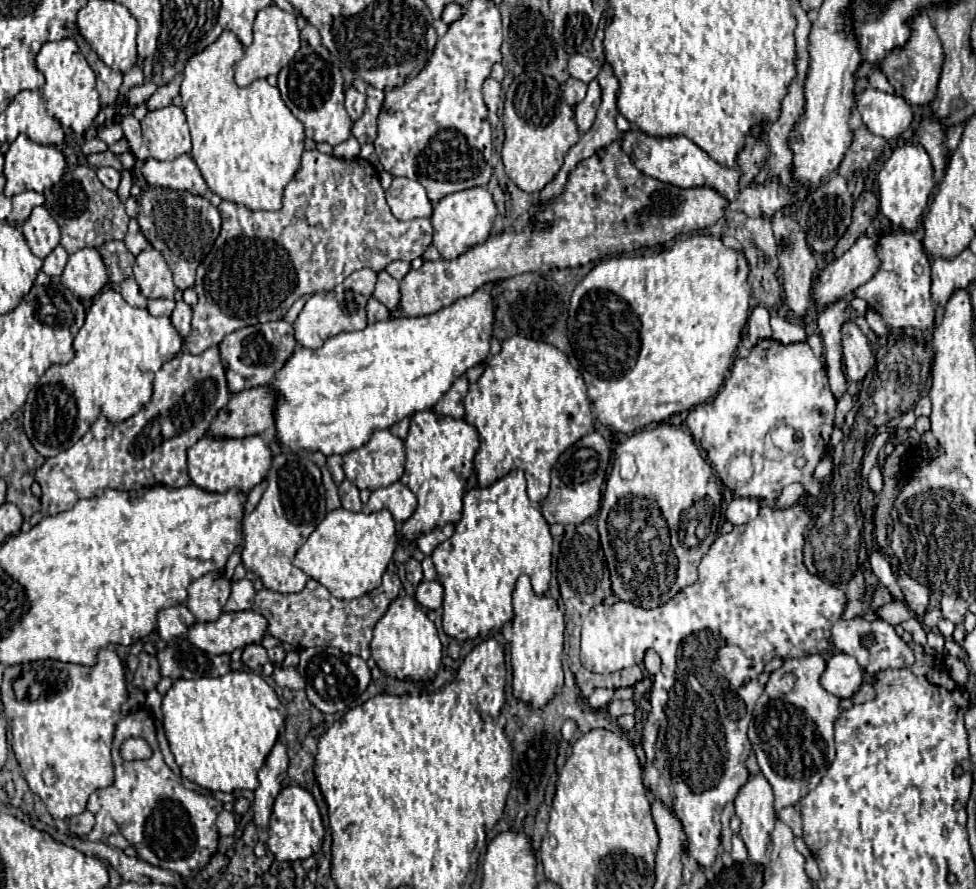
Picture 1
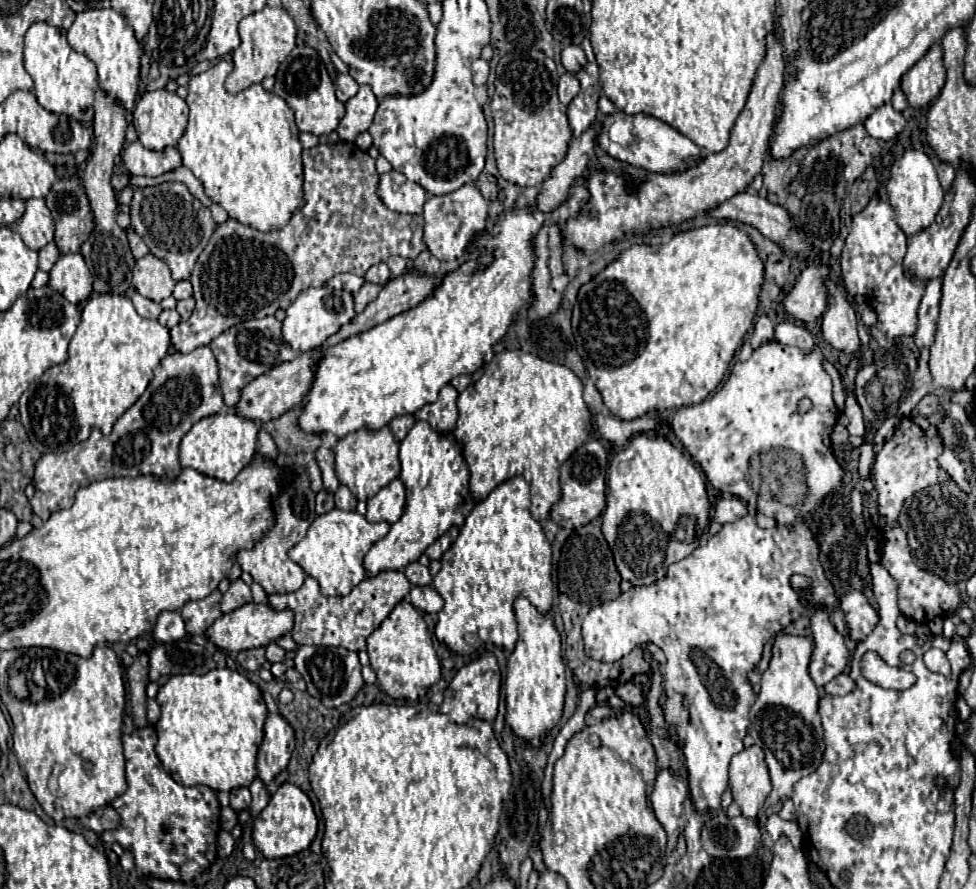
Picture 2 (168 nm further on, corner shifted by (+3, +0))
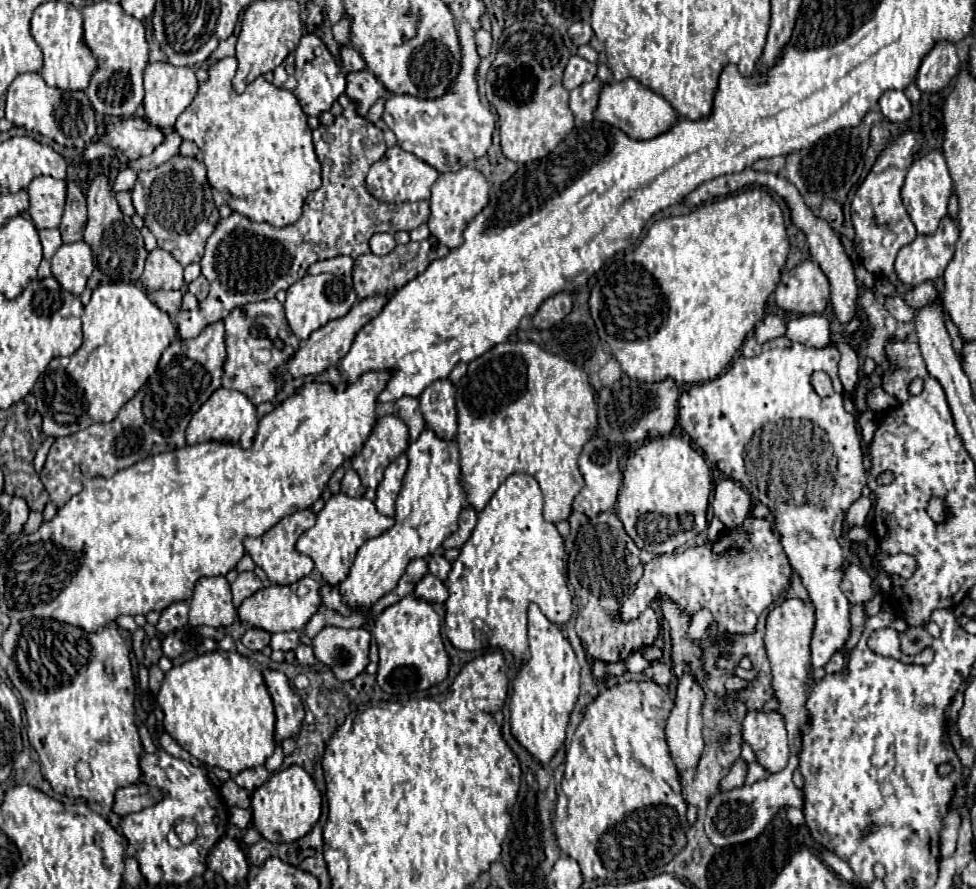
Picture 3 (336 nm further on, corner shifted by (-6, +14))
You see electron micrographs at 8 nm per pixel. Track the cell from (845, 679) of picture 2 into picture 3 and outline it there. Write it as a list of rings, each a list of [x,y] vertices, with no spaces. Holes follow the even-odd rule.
[[[836,651],[832,655],[832,659],[828,661],[828,665],[824,665],[826,673],[838,673],[838,671],[842,671],[842,667],[844,667],[844,653],[842,651]]]

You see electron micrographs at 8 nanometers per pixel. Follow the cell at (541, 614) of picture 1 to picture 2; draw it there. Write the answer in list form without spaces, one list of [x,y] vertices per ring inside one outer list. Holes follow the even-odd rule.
[[[525,597],[515,599],[515,615],[519,623],[519,639],[507,661],[505,701],[509,727],[531,745],[539,745],[545,733],[555,727],[563,713],[565,697],[565,665],[561,659],[561,637],[551,613],[539,613]]]

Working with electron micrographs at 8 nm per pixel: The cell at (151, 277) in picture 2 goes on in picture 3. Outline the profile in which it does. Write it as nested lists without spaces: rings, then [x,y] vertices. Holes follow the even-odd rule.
[[[154,249],[148,253],[140,281],[150,293],[158,289],[180,289],[184,285],[182,265],[168,251]]]

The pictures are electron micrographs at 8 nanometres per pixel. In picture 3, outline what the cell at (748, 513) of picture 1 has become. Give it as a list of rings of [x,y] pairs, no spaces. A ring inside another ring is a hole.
[[[722,479],[720,483],[716,483],[712,511],[728,529],[740,529],[750,509],[752,509],[750,495],[736,481]]]

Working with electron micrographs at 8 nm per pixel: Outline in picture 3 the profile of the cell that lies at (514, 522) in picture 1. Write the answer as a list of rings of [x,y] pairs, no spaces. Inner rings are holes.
[[[518,473],[518,475],[510,475],[500,487],[498,491],[492,495],[492,499],[488,501],[488,505],[478,513],[478,525],[476,529],[472,531],[470,539],[464,543],[462,551],[460,551],[460,557],[452,563],[452,571],[446,579],[446,589],[448,589],[448,599],[446,599],[446,637],[450,639],[450,643],[456,647],[456,649],[462,649],[462,651],[474,651],[474,649],[486,649],[486,647],[500,647],[500,649],[506,649],[510,651],[516,659],[520,659],[522,663],[528,661],[528,639],[526,639],[526,613],[528,613],[528,605],[530,603],[536,603],[540,607],[540,611],[548,617],[548,621],[552,621],[554,625],[562,627],[570,617],[572,617],[572,595],[568,591],[568,583],[566,583],[566,567],[564,567],[564,543],[562,543],[562,537],[560,533],[556,531],[556,527],[552,523],[548,523],[544,517],[542,517],[542,491],[540,491],[540,485],[538,481],[532,477],[532,475],[524,475],[524,473]]]

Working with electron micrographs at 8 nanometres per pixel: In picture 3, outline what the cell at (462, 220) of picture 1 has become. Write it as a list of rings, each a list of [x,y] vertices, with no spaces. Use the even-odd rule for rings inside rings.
[[[466,165],[464,169],[458,169],[456,173],[442,173],[436,183],[432,185],[432,197],[430,197],[430,219],[428,229],[430,233],[444,243],[448,249],[460,247],[464,243],[462,233],[466,225],[486,207],[488,203],[488,181],[484,175],[474,169],[472,165]]]

